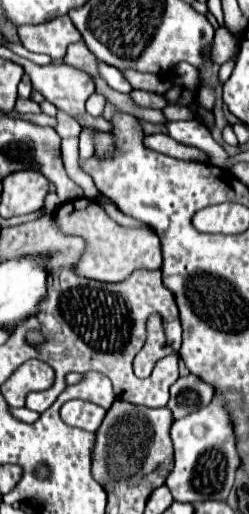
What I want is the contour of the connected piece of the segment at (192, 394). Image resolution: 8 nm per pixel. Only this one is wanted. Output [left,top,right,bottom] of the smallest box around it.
[168,375,214,419]

